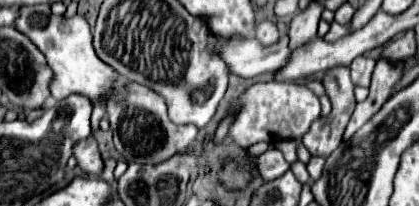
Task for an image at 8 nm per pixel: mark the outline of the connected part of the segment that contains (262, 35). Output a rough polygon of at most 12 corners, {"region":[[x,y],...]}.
{"region":[[273,21],[257,25],[257,41],[269,47],[279,41]]}

